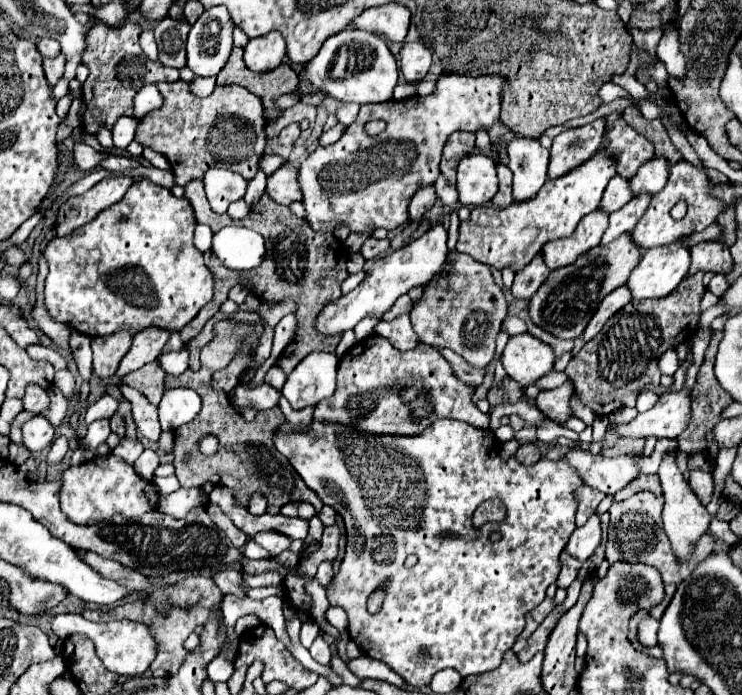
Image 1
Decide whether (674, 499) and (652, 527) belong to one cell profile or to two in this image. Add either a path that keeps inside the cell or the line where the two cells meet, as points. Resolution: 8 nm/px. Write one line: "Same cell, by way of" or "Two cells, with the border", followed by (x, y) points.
Two cells, with the border (662, 496), (664, 499), (662, 508), (664, 530), (669, 538), (673, 553), (680, 562), (685, 562), (692, 556), (699, 539), (706, 533)

